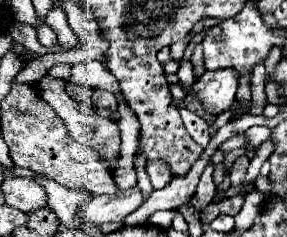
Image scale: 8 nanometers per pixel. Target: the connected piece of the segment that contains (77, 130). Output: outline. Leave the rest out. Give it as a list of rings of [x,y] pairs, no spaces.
[[[44,76],[40,82],[38,82],[38,88],[40,88],[40,94],[52,104],[52,108],[60,114],[60,118],[66,122],[70,134],[82,142],[86,140],[86,144],[94,150],[98,150],[102,154],[102,158],[112,164],[118,150],[120,150],[120,134],[118,134],[118,128],[116,128],[116,122],[110,120],[110,118],[102,118],[98,116],[96,112],[90,112],[90,114],[84,114],[84,104],[80,102],[74,102],[68,94],[66,94],[66,82],[64,80],[58,80],[58,78],[52,78],[52,76]]]

